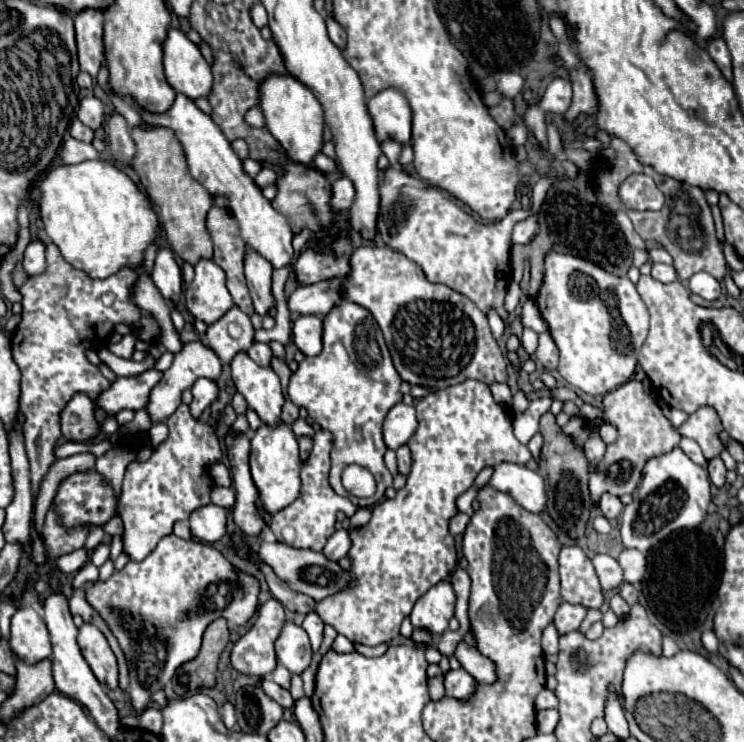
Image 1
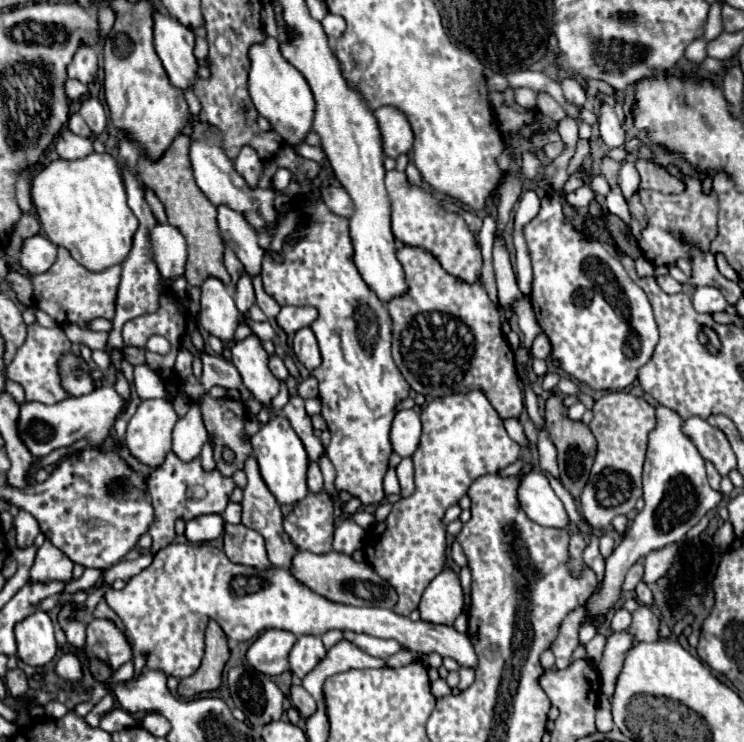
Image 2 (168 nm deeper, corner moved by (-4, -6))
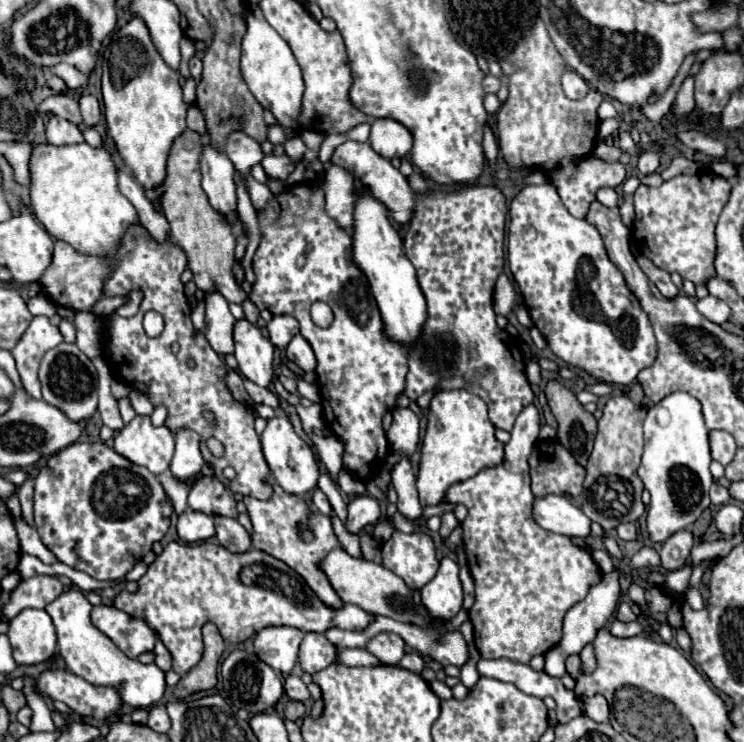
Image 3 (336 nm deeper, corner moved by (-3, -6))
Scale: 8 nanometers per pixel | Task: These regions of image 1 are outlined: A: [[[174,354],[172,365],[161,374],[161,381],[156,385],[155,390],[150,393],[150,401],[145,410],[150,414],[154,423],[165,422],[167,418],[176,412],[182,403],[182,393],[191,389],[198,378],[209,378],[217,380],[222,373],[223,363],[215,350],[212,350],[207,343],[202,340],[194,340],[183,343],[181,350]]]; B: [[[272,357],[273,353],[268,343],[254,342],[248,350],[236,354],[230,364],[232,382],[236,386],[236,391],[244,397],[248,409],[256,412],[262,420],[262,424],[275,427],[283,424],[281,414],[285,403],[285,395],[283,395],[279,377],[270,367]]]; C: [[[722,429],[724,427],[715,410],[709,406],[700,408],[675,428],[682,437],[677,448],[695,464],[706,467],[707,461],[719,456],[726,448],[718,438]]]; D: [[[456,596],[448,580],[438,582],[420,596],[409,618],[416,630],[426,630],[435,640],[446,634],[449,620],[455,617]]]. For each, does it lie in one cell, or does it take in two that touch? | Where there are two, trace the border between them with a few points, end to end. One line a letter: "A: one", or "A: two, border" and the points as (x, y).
A: one
B: two, border (245, 350), (245, 353), (259, 365), (269, 367)
C: two, border (682, 437), (690, 437), (699, 446), (707, 460)
D: one

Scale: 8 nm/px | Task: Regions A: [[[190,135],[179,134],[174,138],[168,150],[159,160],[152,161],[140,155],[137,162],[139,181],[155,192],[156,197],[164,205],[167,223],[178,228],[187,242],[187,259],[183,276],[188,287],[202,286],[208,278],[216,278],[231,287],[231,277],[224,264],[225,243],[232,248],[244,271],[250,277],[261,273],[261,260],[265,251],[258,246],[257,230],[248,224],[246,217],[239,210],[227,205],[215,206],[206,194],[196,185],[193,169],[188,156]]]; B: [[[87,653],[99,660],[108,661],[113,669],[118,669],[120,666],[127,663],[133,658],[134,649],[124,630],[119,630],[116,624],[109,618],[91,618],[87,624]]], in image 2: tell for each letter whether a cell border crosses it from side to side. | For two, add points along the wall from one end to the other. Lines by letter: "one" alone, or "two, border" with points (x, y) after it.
A: two, border (217, 207), (215, 209), (216, 226), (219, 229), (221, 238), (225, 242)
B: one

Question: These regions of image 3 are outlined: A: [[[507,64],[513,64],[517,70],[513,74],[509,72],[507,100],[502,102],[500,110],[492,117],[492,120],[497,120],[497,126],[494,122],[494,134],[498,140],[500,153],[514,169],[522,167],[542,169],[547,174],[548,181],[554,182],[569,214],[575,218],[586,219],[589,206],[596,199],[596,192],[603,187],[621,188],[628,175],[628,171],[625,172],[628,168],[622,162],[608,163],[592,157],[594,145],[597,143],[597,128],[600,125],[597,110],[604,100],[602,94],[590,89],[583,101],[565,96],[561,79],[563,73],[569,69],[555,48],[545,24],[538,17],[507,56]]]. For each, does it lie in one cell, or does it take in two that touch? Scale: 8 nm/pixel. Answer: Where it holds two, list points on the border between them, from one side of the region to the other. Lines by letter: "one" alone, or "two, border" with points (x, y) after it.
A: one

